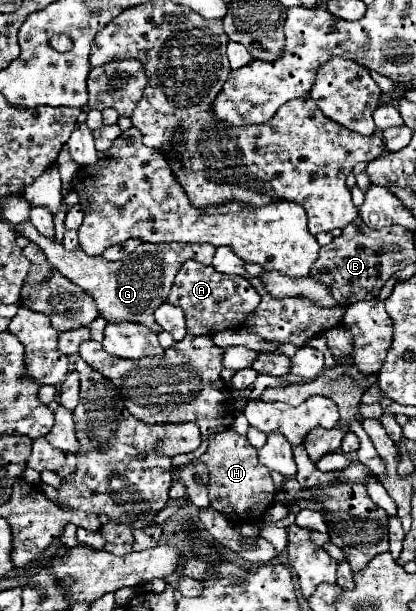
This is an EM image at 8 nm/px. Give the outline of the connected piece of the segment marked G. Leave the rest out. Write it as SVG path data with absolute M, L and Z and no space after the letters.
M30 223L16 225L16 231L34 241L44 251L48 263L52 263L64 277L68 277L72 283L80 285L88 295L92 295L100 315L108 323L134 321L146 325L154 333L162 333L162 327L154 321L154 307L166 301L178 267L186 259L196 259L210 265L216 251L216 247L212 247L210 243L144 243L138 257L130 257L128 261L106 261L104 257L90 257L82 249L66 251L54 239L46 239L44 235L40 235Z

